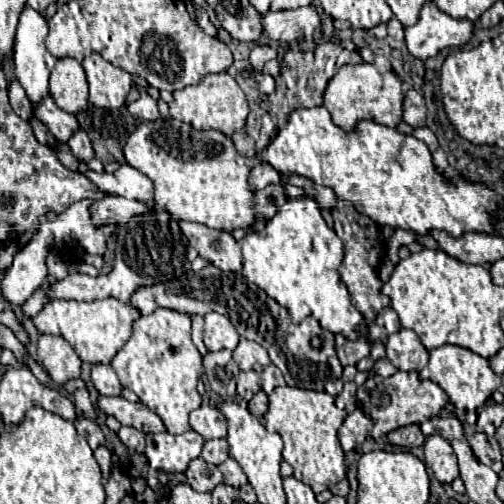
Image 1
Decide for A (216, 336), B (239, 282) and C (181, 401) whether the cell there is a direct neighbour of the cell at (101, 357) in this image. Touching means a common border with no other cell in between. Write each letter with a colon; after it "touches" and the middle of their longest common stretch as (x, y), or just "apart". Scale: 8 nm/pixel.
A: apart
B: touches (134, 307)
C: touches (127, 339)

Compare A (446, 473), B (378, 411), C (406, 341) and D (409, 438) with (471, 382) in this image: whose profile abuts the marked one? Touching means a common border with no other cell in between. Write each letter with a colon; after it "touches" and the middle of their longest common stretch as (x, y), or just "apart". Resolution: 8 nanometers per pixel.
A: apart
B: touches (437, 384)
C: touches (427, 363)
D: apart

